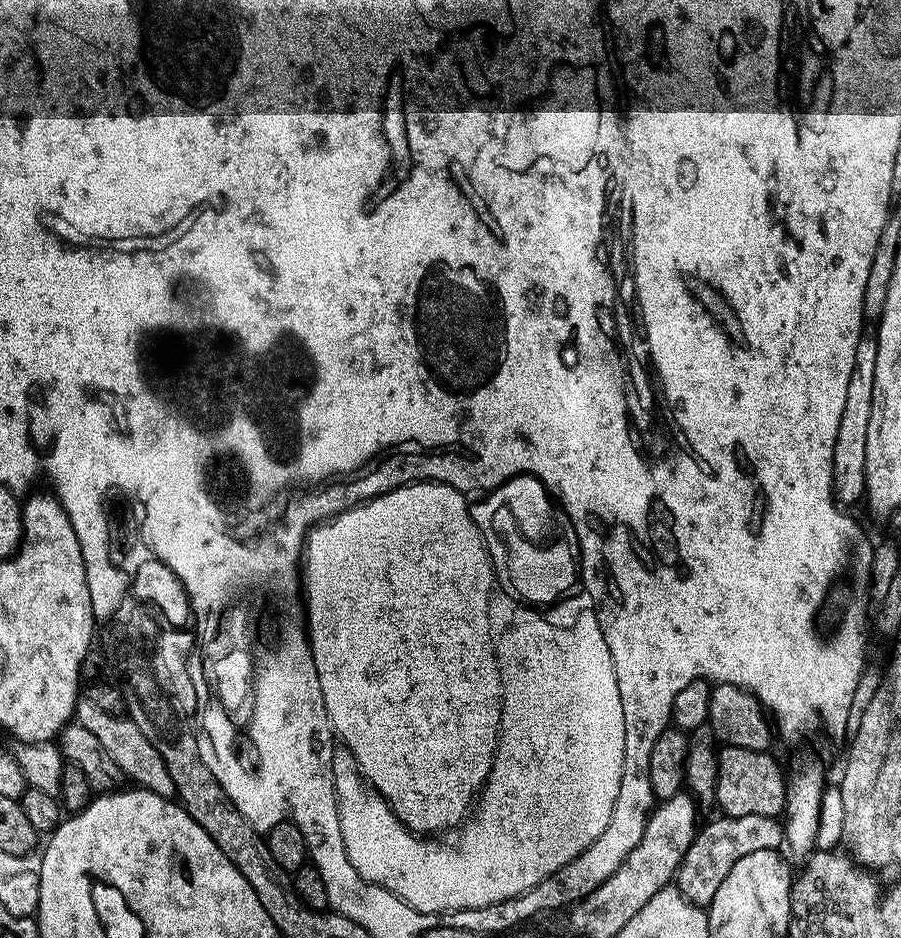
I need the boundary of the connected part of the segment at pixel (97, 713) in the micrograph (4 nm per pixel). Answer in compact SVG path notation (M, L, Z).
M91 699L83 700L75 705L75 719L82 726L86 726L86 730L90 730L94 738L98 738L98 742L104 747L104 753L120 767L121 773L125 777L129 776L132 779L129 781L135 782L141 788L149 788L159 796L171 797L174 789L170 770L164 765L164 759L154 750L154 746L146 742L142 730L138 730L138 726L133 724L131 719L119 720L118 717L112 716L116 714L97 706Z

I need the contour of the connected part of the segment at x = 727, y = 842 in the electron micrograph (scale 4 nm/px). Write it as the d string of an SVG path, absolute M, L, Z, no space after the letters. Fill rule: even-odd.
M746 814L745 816L721 815L720 820L712 820L704 829L692 837L692 844L684 852L674 877L675 891L695 906L707 906L712 903L718 886L730 874L738 858L754 854L754 850L777 851L784 844L784 826L775 816Z

